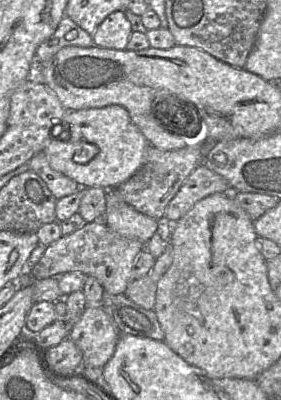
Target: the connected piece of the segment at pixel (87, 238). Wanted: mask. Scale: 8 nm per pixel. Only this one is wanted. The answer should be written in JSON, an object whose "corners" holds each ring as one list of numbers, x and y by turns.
{"corners":[[94,221,46,246,43,256,30,273,35,280,40,280,58,278,65,273,78,271,96,278,105,292,111,295,124,294,132,281,133,263,144,248,145,245,140,241,112,231,104,221]]}

